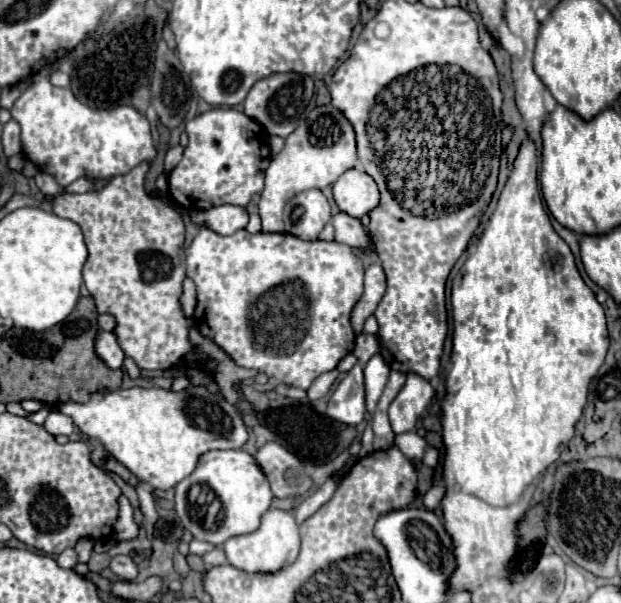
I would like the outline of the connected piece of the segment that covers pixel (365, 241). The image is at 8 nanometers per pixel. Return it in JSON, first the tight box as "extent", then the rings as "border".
{"extent":[332,213,372,251],"border":[[[338,213],[332,217],[332,225],[334,225],[334,241],[362,249],[362,251],[372,249],[370,235],[366,237],[366,231],[358,219],[346,213]]]}

